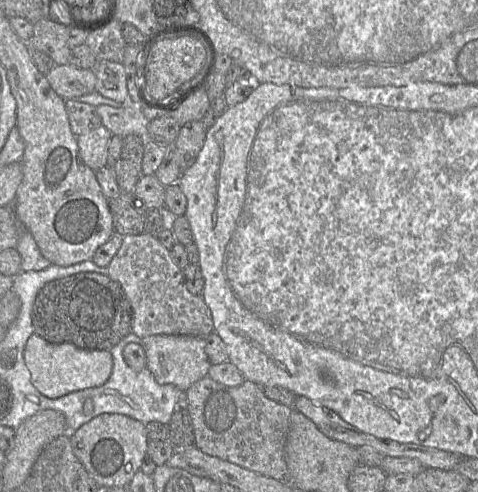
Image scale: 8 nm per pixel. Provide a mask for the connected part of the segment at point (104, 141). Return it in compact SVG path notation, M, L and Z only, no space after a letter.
M104 125L76 137L79 157L93 171L106 166L107 148L111 137L111 132Z

